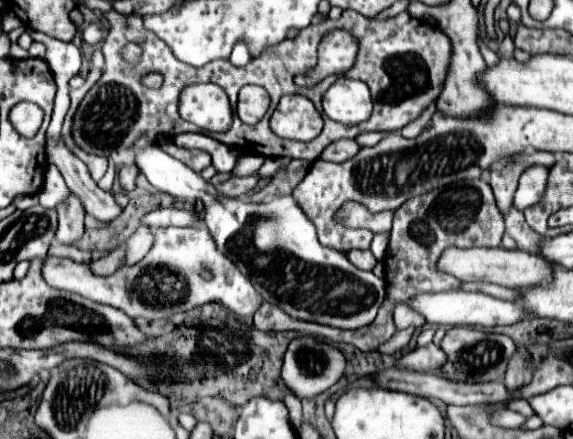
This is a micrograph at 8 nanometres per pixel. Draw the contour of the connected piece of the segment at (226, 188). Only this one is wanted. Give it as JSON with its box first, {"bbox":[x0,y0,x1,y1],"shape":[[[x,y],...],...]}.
{"bbox":[217,174,259,198],"shape":[[[253,174],[253,176],[247,176],[247,178],[231,178],[223,184],[217,186],[217,192],[221,196],[231,196],[231,198],[239,198],[239,196],[245,196],[247,192],[251,192],[259,182],[259,176]]]}

